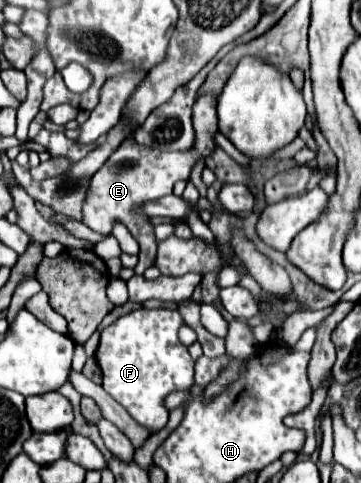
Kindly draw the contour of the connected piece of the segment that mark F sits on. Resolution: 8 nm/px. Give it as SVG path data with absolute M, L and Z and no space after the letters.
M173 309L131 311L103 329L95 353L97 365L103 371L103 389L151 433L157 433L167 425L169 411L163 405L163 397L171 391L189 389L193 385L195 361L177 337L183 323L183 317Z

